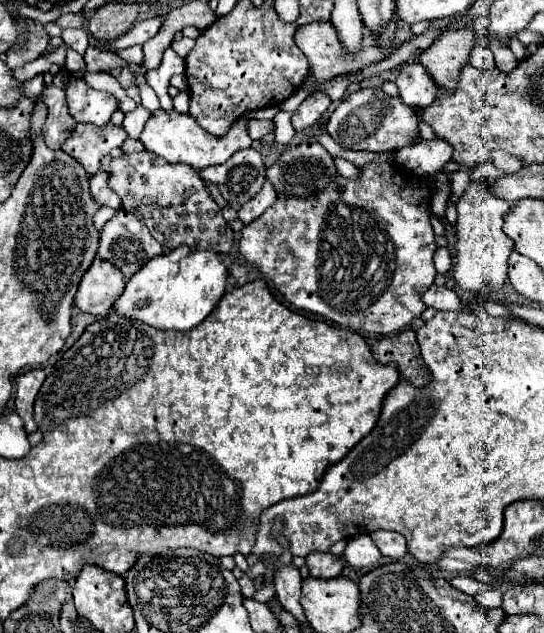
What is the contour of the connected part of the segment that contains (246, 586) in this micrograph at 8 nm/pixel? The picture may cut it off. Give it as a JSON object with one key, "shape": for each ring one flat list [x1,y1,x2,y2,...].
{"shape":[[233,568,233,574,235,574,235,578,237,578,237,582,241,584,241,592,243,592,243,596,245,598,251,598,253,594,255,594,255,588,253,588,253,580,245,574,245,572,241,572,239,568]]}

